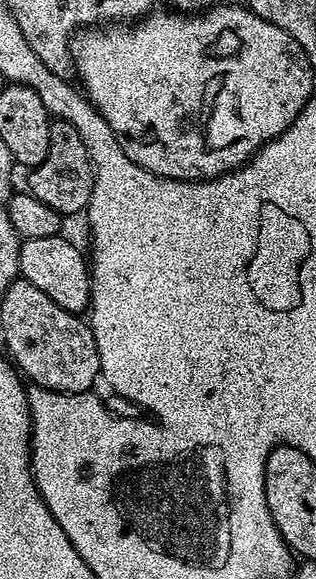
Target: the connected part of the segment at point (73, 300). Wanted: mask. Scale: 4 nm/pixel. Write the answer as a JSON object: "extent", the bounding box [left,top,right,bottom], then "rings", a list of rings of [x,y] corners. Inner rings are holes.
{"extent":[19,234,91,313],"rings":[[[64,234],[55,237],[35,237],[22,242],[19,253],[19,275],[35,285],[35,289],[43,289],[55,305],[74,313],[81,313],[91,303],[91,267],[87,255],[80,251]]]}

